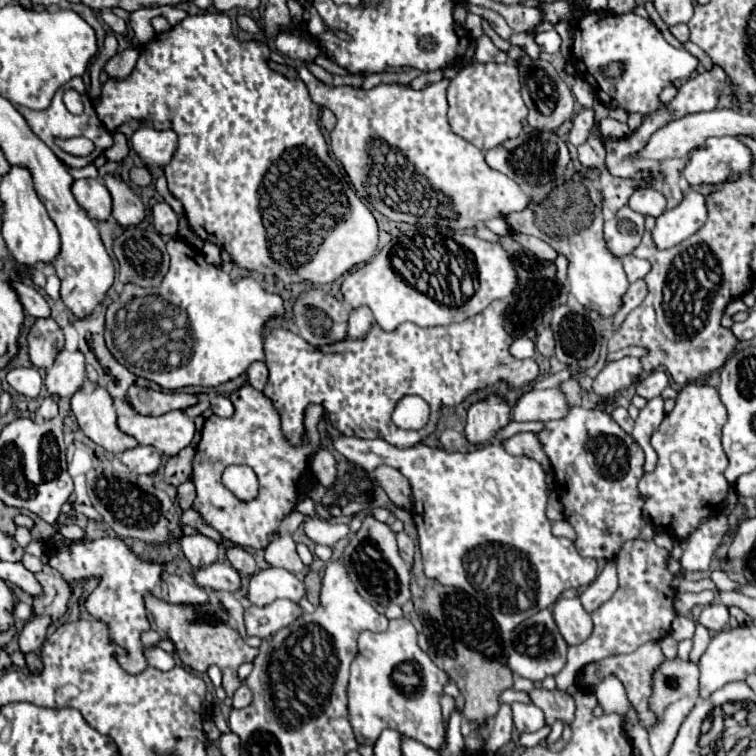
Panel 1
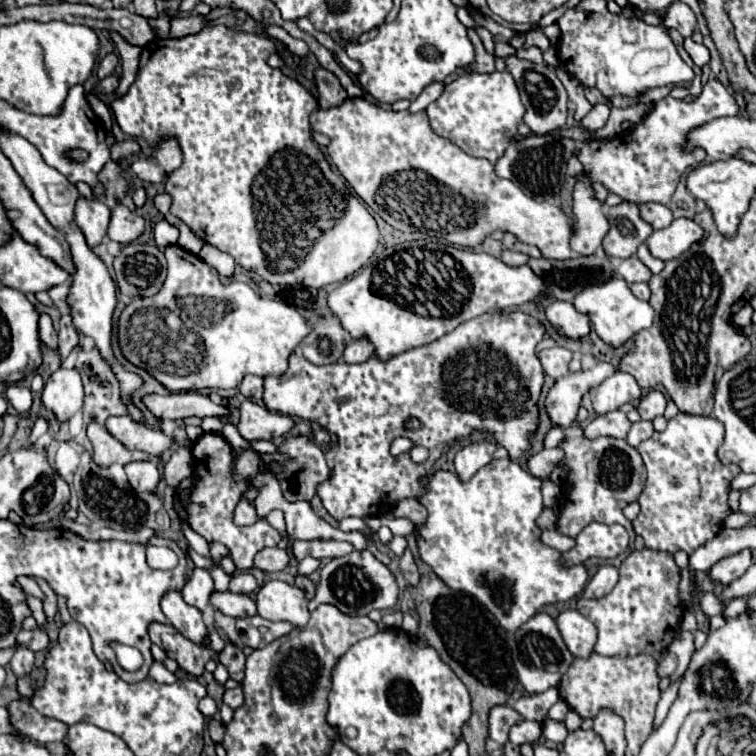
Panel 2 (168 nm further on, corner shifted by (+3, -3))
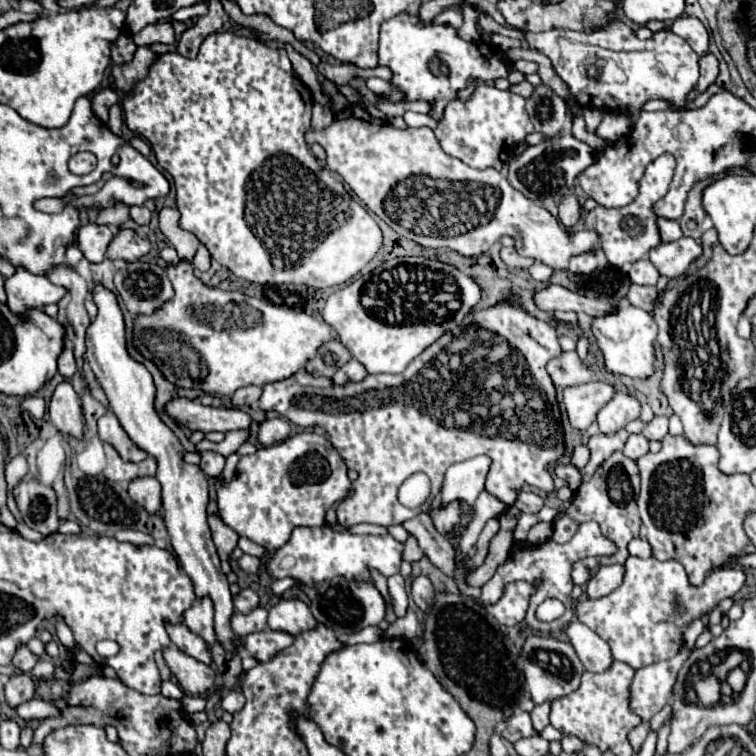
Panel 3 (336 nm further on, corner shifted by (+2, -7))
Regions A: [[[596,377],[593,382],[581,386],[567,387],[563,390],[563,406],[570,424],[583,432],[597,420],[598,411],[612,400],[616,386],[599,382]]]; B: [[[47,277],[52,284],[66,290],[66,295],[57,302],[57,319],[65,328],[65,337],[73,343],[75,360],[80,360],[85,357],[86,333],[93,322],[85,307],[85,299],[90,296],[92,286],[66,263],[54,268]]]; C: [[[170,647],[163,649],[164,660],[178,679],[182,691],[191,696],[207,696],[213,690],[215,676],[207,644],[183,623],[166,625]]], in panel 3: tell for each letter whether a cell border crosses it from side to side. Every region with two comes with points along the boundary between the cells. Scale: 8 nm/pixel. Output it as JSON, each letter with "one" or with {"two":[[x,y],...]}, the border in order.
{"A":"one","B":"one","C":{"two":[[171,645],[194,657],[199,662],[209,665]]}}

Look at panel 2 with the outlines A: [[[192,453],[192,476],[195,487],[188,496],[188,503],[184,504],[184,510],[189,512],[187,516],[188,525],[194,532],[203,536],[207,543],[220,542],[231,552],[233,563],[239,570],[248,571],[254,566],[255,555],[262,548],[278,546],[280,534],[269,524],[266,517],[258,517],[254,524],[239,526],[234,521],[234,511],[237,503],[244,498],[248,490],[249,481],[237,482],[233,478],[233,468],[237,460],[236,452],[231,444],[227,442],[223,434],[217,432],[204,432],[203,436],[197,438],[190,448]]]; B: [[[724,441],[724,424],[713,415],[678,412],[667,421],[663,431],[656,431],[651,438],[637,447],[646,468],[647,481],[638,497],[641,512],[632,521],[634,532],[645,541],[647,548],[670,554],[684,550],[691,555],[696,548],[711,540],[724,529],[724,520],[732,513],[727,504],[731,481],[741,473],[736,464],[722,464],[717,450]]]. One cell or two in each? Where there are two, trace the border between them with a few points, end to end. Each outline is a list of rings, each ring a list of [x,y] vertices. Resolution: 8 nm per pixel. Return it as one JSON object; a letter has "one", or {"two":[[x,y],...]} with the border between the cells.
{"A":"one","B":"one"}

